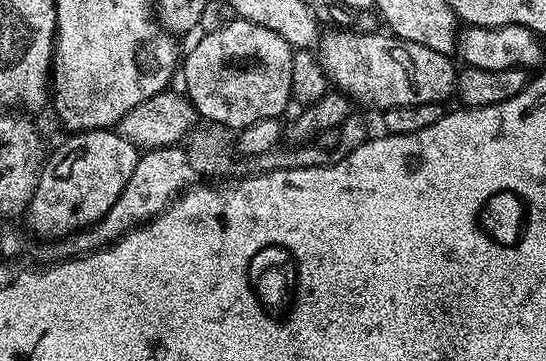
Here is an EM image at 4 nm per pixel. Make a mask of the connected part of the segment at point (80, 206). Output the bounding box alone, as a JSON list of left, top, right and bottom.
[25,129,141,237]

